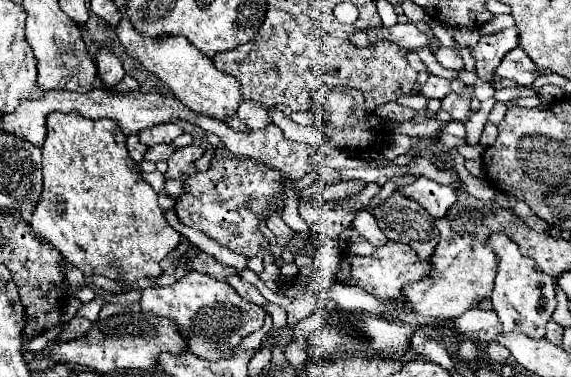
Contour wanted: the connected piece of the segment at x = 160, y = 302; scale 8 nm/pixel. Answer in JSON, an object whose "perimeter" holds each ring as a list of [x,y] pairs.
{"perimeter":[[[188,271],[168,287],[152,287],[142,291],[142,311],[154,311],[158,317],[172,317],[184,333],[188,333],[188,349],[194,355],[218,361],[230,357],[240,341],[264,325],[264,309],[242,299],[226,281],[218,281],[206,273]]]}

